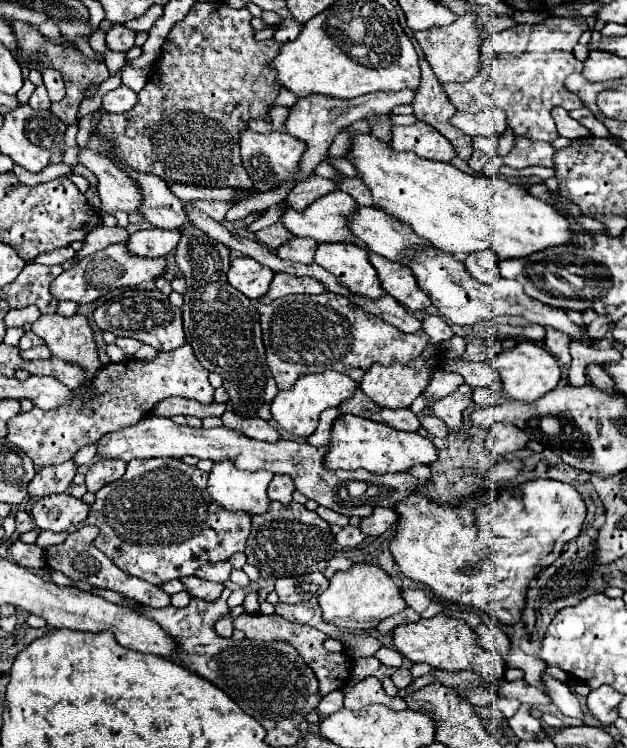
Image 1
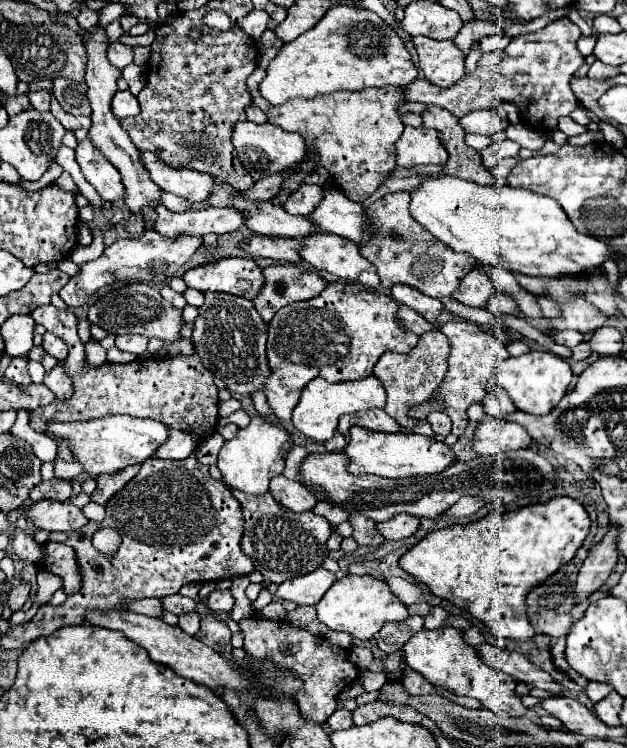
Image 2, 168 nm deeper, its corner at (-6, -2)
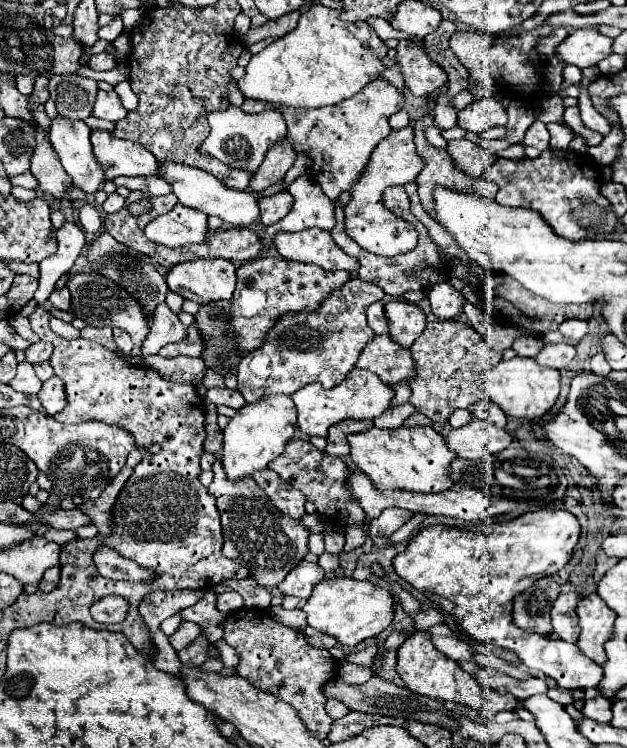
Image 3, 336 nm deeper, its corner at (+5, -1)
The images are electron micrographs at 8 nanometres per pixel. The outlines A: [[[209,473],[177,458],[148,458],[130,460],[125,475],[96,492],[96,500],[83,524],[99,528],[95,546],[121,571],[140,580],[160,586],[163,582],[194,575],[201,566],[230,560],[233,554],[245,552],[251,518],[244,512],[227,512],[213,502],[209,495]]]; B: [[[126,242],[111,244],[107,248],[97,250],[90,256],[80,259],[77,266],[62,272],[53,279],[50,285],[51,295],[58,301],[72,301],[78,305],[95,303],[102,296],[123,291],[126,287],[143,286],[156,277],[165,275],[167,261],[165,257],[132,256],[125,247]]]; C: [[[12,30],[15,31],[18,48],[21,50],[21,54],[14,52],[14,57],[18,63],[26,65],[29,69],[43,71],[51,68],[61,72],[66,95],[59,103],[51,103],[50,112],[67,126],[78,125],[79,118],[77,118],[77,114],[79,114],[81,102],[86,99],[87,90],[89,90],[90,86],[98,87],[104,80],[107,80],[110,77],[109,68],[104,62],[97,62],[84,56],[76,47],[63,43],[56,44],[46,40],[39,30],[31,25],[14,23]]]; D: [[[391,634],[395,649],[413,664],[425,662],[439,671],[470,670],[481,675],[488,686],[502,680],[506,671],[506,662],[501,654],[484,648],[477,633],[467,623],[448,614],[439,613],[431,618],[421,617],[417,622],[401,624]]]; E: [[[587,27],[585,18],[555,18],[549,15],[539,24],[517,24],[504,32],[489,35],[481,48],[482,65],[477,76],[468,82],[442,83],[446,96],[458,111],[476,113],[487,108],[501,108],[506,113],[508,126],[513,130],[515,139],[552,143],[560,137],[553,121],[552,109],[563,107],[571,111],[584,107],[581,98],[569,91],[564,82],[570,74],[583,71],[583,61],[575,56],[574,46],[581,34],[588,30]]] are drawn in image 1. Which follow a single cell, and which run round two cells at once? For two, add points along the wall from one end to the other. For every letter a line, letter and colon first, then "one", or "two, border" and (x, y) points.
A: one
B: one
C: one
D: one
E: one

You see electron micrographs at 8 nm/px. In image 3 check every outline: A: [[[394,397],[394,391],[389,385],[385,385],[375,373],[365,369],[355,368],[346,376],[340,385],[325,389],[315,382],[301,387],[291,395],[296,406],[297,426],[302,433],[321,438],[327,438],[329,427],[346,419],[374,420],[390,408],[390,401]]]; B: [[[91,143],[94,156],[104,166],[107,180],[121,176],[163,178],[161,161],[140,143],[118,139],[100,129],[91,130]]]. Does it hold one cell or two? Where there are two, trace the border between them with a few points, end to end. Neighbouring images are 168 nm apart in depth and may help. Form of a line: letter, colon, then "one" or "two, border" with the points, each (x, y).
A: one
B: one

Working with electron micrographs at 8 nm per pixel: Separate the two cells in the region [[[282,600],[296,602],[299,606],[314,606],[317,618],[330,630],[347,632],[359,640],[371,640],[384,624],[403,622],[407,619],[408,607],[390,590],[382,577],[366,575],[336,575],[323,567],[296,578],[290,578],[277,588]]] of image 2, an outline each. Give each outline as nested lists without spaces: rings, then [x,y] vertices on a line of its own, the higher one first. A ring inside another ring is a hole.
[[[320,567],[310,574],[288,579],[279,585],[276,593],[280,599],[296,602],[299,606],[314,606],[337,579],[338,575]]]
[[[341,574],[323,598],[315,605],[317,618],[330,630],[347,632],[359,640],[371,640],[384,624],[403,622],[407,619],[408,607],[390,590],[382,577]]]

